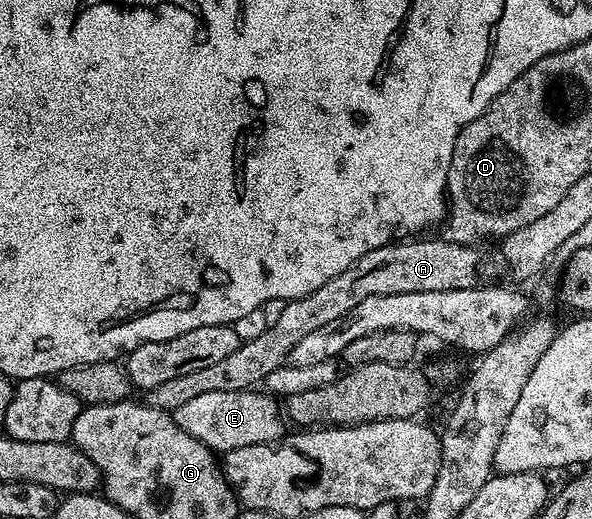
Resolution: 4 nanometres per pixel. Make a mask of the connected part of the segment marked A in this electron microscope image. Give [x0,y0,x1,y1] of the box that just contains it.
[209,236,480,392]

